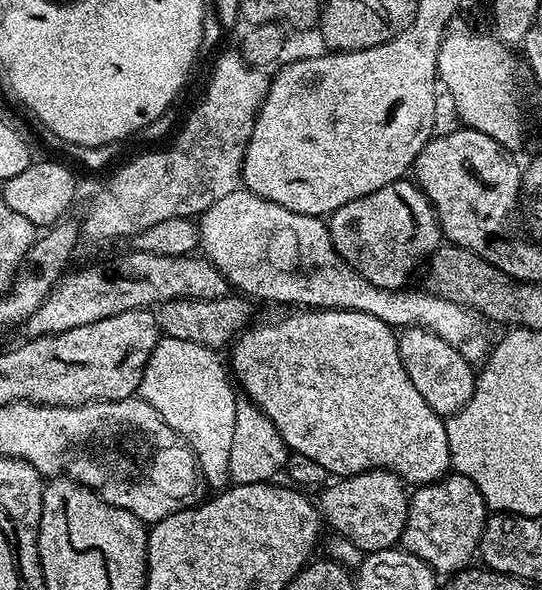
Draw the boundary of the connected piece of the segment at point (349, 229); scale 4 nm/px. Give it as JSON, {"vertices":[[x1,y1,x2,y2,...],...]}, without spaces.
{"vertices":[[408,178,382,186,374,194,354,198,346,206,338,206,326,223,336,253,358,270,366,282,374,282,379,288,403,289,416,267,419,264,421,267,442,244,436,211,424,191]]}

